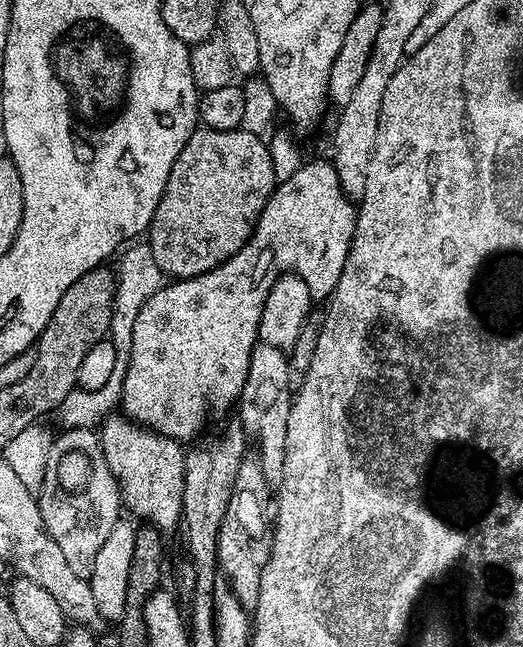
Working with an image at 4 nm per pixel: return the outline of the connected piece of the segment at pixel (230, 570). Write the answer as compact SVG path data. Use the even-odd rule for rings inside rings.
M246 458L238 466L238 478L234 480L229 506L222 518L220 537L217 540L219 571L228 579L227 587L236 595L244 607L255 609L260 593L260 583L272 553L273 529L270 527L268 503L273 503L274 492L270 481L264 477L259 459Z

